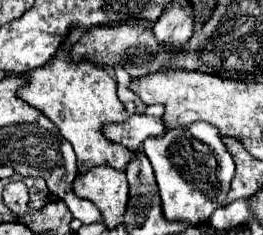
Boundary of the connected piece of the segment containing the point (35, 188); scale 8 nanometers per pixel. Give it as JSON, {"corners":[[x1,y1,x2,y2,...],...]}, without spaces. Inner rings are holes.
{"corners":[[22,178,22,180,26,182,26,186,30,190,30,204,28,206,32,210,40,210,40,208,44,208,46,202,54,200,52,192,48,192,48,186,44,184,42,178]]}

